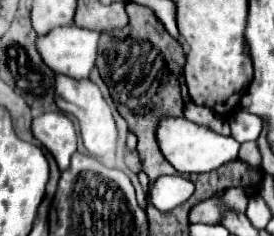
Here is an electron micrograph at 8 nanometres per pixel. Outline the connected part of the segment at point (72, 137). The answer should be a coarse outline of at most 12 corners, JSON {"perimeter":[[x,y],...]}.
{"perimeter":[[61,111],[33,119],[33,135],[61,171],[77,151],[75,123]]}

